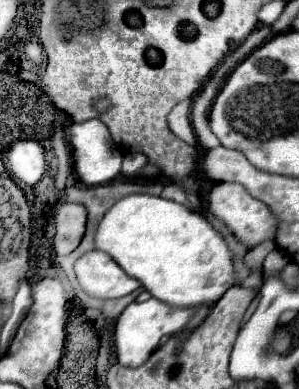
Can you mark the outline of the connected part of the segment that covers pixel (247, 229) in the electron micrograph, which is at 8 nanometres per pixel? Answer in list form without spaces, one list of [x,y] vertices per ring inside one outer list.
[[[217,183],[217,185],[213,185],[213,189],[209,193],[209,199],[207,199],[207,205],[209,205],[209,211],[215,213],[221,221],[225,221],[225,225],[249,249],[257,247],[265,239],[275,237],[275,225],[277,223],[275,223],[273,215],[269,213],[269,207],[265,203],[261,203],[259,199],[253,199],[249,195],[249,191],[239,183]]]

